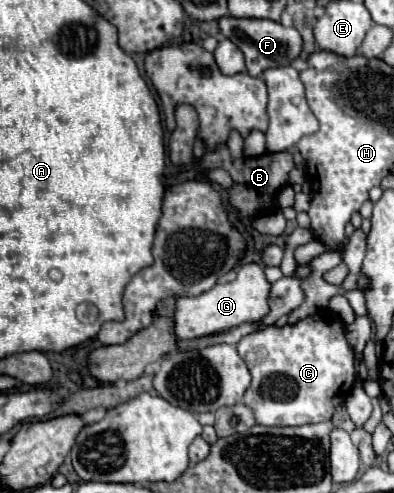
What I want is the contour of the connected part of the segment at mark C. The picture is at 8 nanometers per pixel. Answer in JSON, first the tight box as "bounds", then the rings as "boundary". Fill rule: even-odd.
{"bounds":[238,311,356,425],"boundary":[[[320,311],[310,315],[294,325],[284,327],[266,327],[264,331],[256,331],[246,335],[238,343],[238,353],[248,365],[252,373],[252,385],[244,395],[244,403],[254,411],[258,425],[306,425],[306,423],[320,423],[332,419],[332,413],[338,403],[342,403],[356,379],[354,369],[354,351],[346,341],[342,321],[332,315],[330,311]]]}

